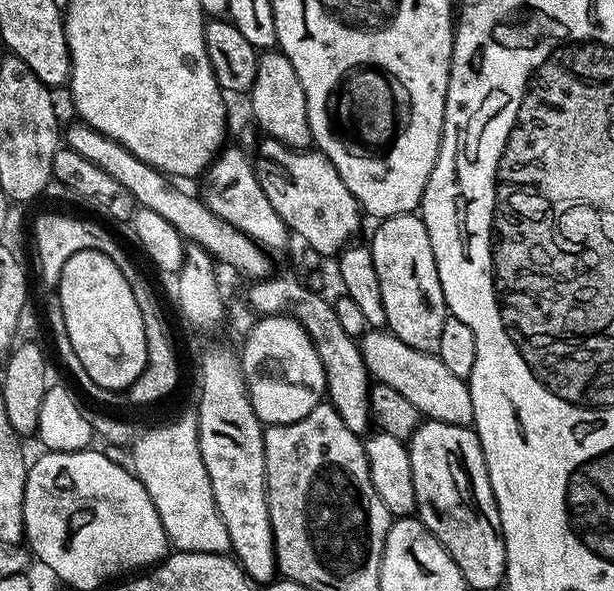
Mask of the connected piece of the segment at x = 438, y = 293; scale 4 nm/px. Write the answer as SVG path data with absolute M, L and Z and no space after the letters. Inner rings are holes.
M416 213L382 218L378 226L381 227L373 234L371 249L375 273L379 276L379 288L383 291L385 326L389 333L403 340L403 344L436 354L447 307L443 284L439 284L435 252L431 252L431 236L427 236L427 228Z

